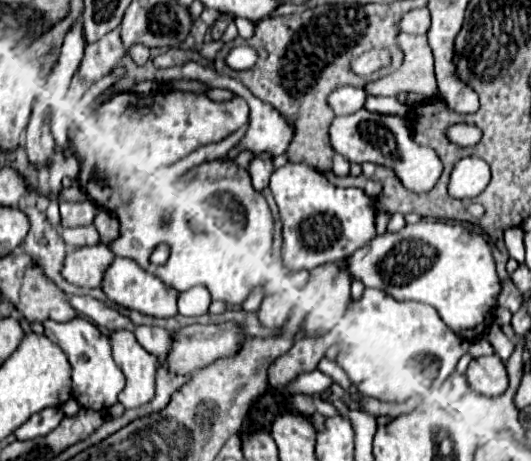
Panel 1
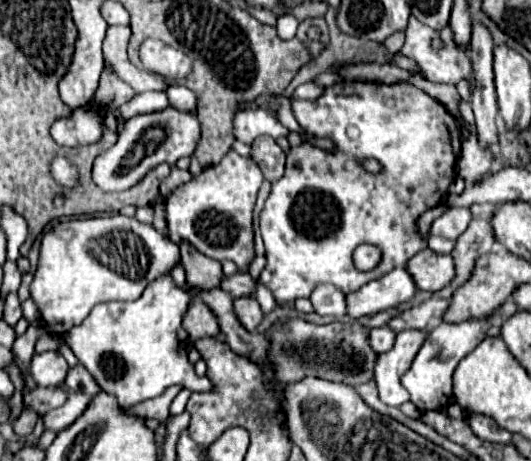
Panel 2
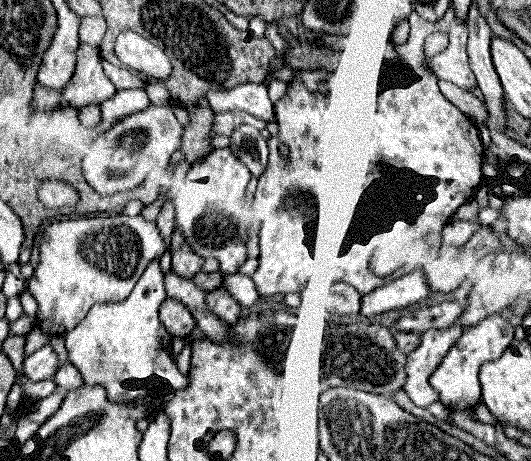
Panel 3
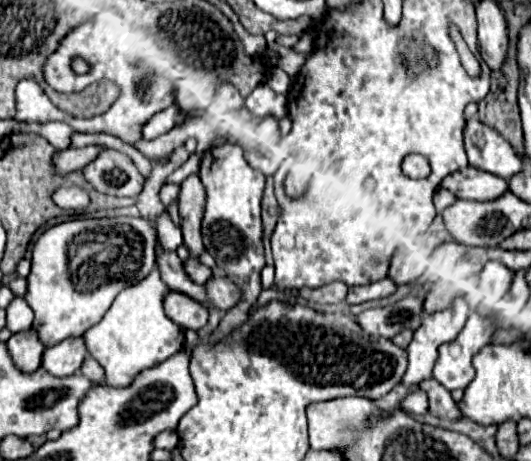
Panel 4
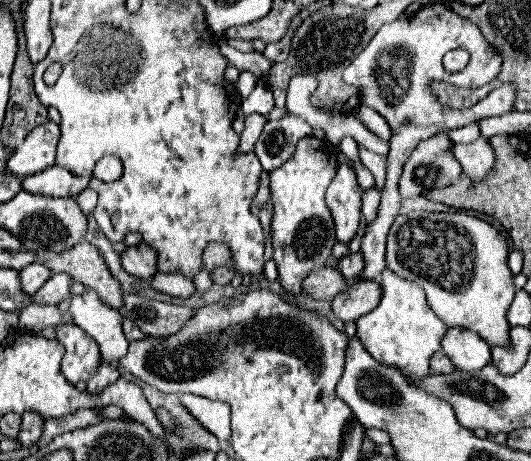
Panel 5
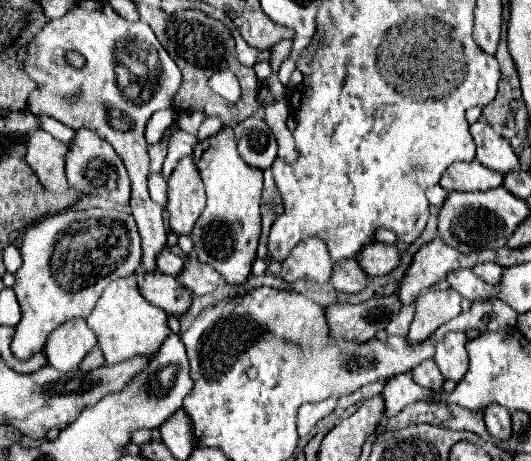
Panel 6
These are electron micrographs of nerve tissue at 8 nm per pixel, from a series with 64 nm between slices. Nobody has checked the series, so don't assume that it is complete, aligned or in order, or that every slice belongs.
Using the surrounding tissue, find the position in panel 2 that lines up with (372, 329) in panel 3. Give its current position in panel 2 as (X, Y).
(356, 326)

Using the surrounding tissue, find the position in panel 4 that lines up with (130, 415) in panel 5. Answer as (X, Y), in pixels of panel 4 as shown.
(406, 419)

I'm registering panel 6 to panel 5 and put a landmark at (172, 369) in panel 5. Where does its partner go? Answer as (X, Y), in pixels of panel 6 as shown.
(358, 369)

